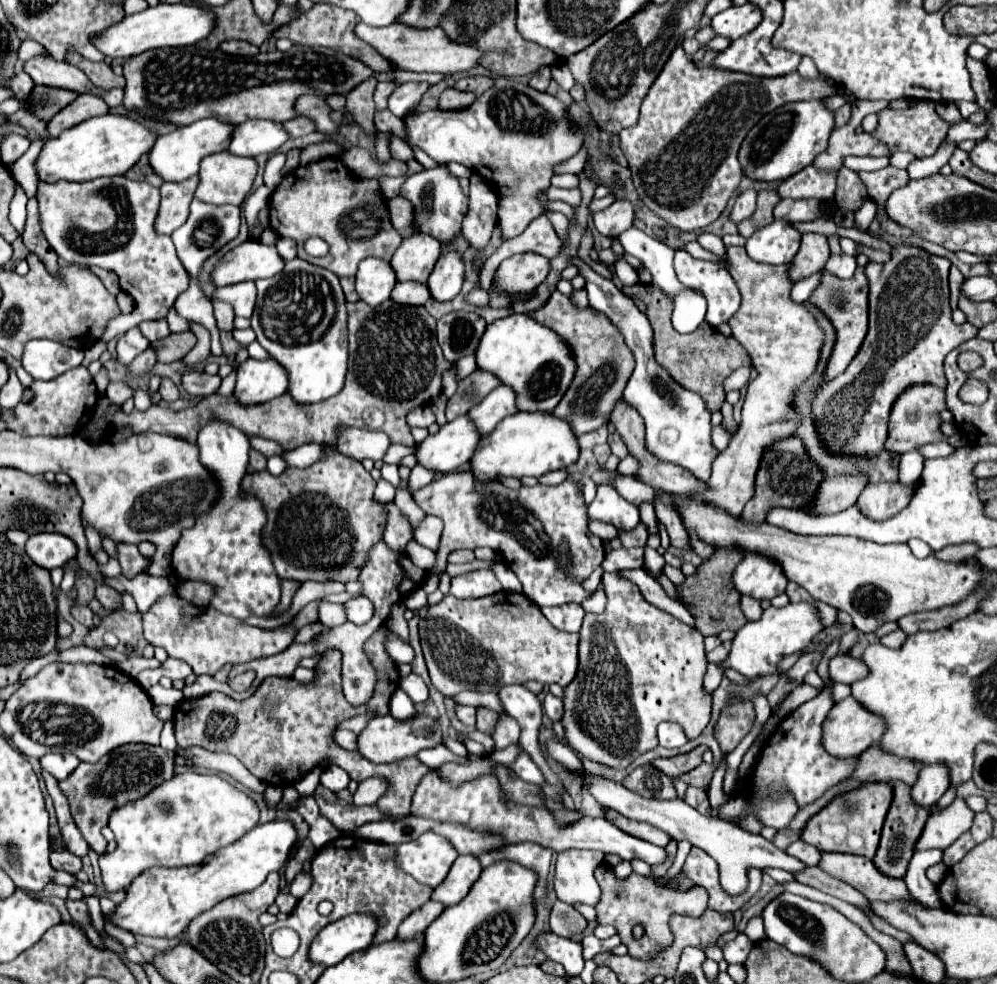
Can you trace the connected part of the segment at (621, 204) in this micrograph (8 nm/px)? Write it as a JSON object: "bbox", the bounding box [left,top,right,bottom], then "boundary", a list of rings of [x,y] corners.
{"bbox":[594,200,634,238],"boundary":[[[616,200],[602,212],[594,212],[594,224],[600,234],[616,238],[620,232],[628,230],[634,222],[634,206],[630,200]]]}

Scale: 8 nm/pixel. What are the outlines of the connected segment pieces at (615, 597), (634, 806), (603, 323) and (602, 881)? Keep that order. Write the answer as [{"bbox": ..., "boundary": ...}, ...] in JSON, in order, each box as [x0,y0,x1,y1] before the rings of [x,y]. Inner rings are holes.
[{"bbox":[562,574,712,770],"boundary":[[[604,574],[602,586],[608,596],[608,606],[604,614],[584,616],[580,630],[580,668],[572,684],[566,686],[562,724],[572,750],[596,764],[624,770],[640,754],[656,746],[656,726],[662,720],[680,724],[688,740],[698,738],[710,722],[712,694],[704,692],[702,686],[706,654],[704,636],[698,630],[648,604],[638,586],[618,574]]]},{"bbox":[590,780,806,896],"boundary":[[[592,780],[590,782],[590,792],[600,804],[624,814],[626,818],[654,824],[660,830],[666,830],[666,834],[670,834],[672,838],[688,840],[692,846],[702,848],[706,854],[710,854],[718,862],[722,888],[732,896],[744,892],[746,872],[748,872],[750,866],[760,868],[760,870],[772,866],[772,868],[782,868],[782,870],[788,870],[788,872],[798,872],[798,870],[806,868],[802,862],[788,856],[784,850],[778,850],[770,840],[762,838],[760,834],[750,834],[748,830],[742,830],[742,826],[738,826],[736,822],[704,816],[698,810],[690,808],[684,800],[678,800],[678,798],[676,800],[652,800],[652,798],[646,800],[646,798],[626,790],[622,784],[610,782],[610,780]]]},{"bbox":[530,290,634,436],"boundary":[[[558,290],[552,292],[544,308],[532,312],[530,316],[534,316],[538,322],[546,324],[556,334],[560,334],[570,344],[574,358],[578,362],[576,378],[552,414],[568,420],[576,436],[596,430],[602,424],[608,424],[608,416],[614,408],[612,404],[616,404],[616,398],[622,396],[626,382],[630,380],[634,370],[634,356],[626,346],[622,332],[602,312],[590,306],[578,308],[572,304],[570,294],[566,296]]]},{"bbox":[594,864,708,960],"boundary":[[[598,864],[594,870],[594,876],[602,888],[602,900],[598,904],[598,924],[612,924],[618,930],[618,936],[622,944],[626,944],[628,954],[634,958],[650,960],[664,948],[672,944],[672,932],[668,926],[668,920],[676,912],[704,912],[708,906],[708,894],[702,886],[694,886],[688,892],[672,892],[664,886],[656,886],[652,878],[644,878],[638,874],[630,874],[628,878],[620,880],[614,876],[612,868],[608,864]],[[642,924],[644,936],[636,940],[632,936],[632,928]]]}]

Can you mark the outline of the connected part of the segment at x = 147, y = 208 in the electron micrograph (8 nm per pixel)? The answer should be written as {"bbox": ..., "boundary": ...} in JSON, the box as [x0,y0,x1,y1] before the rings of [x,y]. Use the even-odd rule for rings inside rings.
{"bbox":[38,176,188,342],"boundary":[[[126,176],[114,178],[96,178],[92,182],[38,182],[38,202],[40,202],[40,222],[46,240],[54,252],[70,264],[78,266],[100,266],[112,270],[120,278],[120,288],[134,298],[134,312],[128,316],[118,316],[108,322],[102,336],[104,342],[110,342],[116,336],[122,336],[126,330],[138,326],[142,320],[166,318],[168,308],[176,298],[188,290],[188,272],[176,256],[170,236],[160,236],[154,230],[154,218],[160,206],[160,190],[148,182],[128,180]]]}

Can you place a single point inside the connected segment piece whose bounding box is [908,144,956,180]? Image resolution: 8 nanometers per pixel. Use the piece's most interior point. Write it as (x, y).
(923, 167)

